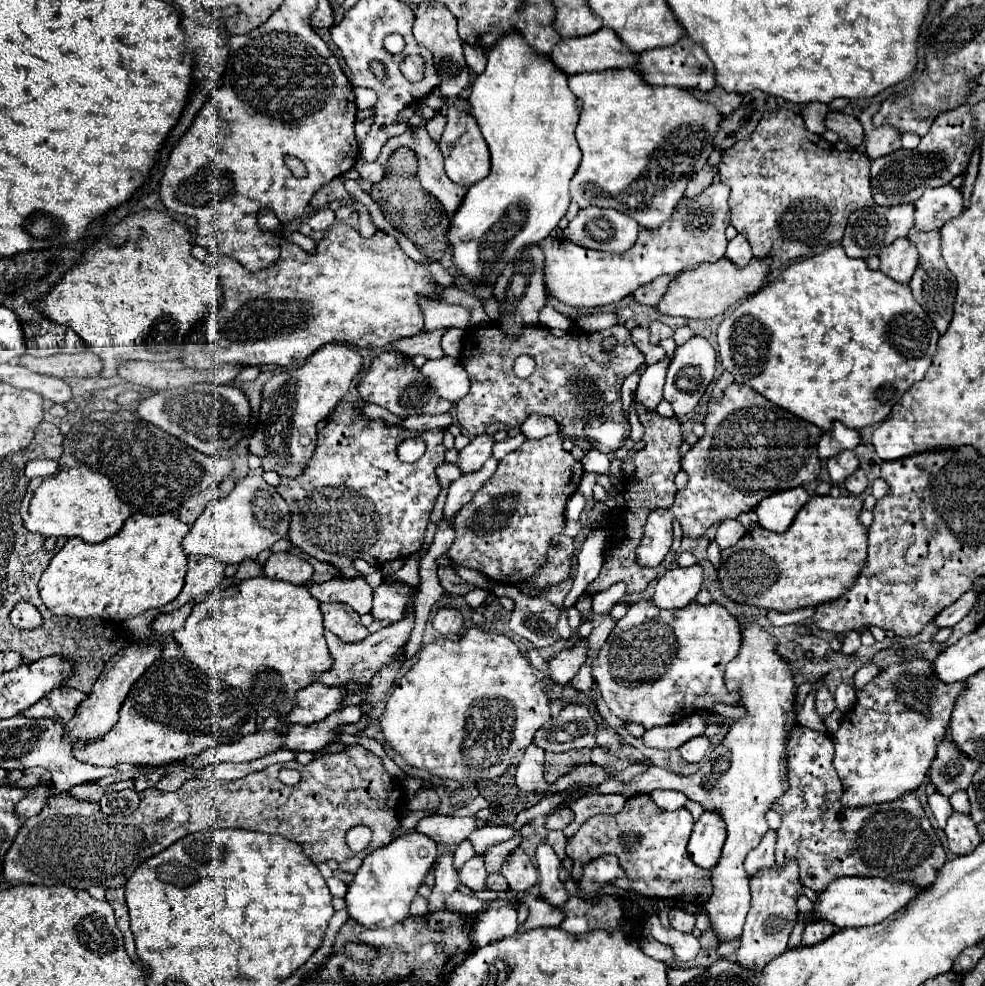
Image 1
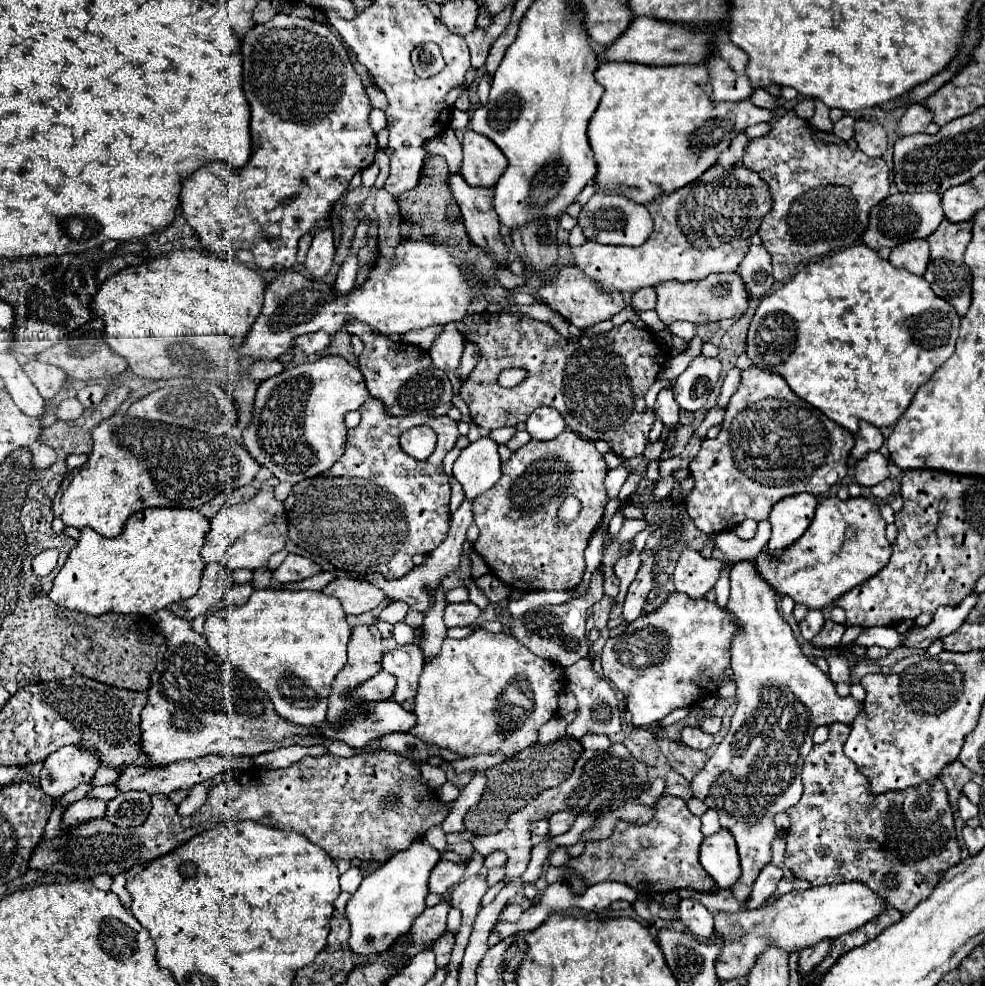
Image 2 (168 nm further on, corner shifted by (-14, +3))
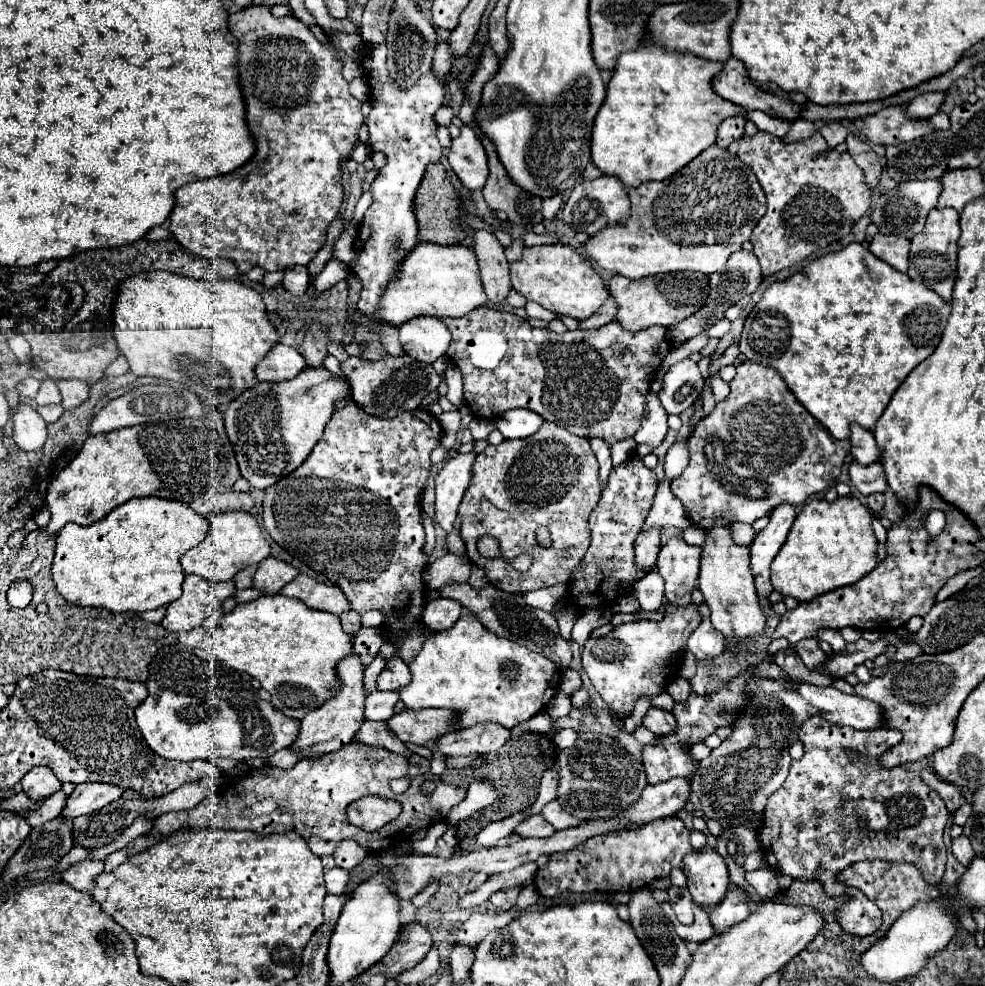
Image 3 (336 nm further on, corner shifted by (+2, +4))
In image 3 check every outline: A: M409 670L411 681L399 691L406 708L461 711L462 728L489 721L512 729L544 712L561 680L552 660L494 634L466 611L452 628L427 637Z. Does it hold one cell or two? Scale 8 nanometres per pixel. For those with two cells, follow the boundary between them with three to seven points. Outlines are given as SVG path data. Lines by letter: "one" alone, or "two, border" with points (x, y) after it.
A: one

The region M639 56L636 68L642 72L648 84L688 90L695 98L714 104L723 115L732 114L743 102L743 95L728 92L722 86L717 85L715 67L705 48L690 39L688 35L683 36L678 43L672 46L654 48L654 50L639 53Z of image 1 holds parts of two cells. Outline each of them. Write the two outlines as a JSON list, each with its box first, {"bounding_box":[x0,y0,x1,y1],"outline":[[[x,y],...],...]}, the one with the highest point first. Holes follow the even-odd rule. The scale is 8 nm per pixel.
[{"bounding_box":[636,35,717,92],"outline":[[[688,35],[683,36],[678,43],[672,46],[654,48],[654,50],[639,53],[639,56],[636,68],[642,72],[648,84],[702,92],[711,92],[717,85],[715,67],[705,48],[690,39]]]},{"bounding_box":[689,85,743,115],"outline":[[[716,85],[711,92],[702,92],[698,90],[689,90],[689,92],[692,93],[695,98],[714,104],[723,115],[732,114],[734,110],[740,107],[740,103],[743,102],[743,95],[728,92],[719,85]]]}]

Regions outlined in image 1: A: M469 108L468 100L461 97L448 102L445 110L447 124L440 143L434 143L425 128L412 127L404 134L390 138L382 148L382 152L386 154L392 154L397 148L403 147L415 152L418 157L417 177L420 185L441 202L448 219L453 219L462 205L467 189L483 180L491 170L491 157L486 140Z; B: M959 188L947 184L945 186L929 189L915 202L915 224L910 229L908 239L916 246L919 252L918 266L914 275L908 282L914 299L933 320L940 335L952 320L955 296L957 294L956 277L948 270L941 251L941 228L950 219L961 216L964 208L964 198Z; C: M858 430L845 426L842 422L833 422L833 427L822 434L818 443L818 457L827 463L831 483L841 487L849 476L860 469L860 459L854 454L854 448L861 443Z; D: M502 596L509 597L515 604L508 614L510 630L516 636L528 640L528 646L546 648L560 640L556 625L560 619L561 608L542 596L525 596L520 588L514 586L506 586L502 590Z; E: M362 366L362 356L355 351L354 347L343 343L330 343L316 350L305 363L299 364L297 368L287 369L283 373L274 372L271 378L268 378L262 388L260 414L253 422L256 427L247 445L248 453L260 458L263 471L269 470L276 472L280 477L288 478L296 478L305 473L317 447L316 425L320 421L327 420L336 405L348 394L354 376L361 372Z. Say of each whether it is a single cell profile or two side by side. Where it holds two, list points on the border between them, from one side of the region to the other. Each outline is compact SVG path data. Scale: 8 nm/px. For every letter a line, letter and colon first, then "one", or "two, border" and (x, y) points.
A: two, border (438, 143), (445, 173), (455, 183), (467, 188)
B: two, border (913, 228), (920, 230), (940, 229)
C: two, border (853, 451), (851, 449), (843, 450), (837, 455), (830, 457), (826, 462)
D: one
E: one

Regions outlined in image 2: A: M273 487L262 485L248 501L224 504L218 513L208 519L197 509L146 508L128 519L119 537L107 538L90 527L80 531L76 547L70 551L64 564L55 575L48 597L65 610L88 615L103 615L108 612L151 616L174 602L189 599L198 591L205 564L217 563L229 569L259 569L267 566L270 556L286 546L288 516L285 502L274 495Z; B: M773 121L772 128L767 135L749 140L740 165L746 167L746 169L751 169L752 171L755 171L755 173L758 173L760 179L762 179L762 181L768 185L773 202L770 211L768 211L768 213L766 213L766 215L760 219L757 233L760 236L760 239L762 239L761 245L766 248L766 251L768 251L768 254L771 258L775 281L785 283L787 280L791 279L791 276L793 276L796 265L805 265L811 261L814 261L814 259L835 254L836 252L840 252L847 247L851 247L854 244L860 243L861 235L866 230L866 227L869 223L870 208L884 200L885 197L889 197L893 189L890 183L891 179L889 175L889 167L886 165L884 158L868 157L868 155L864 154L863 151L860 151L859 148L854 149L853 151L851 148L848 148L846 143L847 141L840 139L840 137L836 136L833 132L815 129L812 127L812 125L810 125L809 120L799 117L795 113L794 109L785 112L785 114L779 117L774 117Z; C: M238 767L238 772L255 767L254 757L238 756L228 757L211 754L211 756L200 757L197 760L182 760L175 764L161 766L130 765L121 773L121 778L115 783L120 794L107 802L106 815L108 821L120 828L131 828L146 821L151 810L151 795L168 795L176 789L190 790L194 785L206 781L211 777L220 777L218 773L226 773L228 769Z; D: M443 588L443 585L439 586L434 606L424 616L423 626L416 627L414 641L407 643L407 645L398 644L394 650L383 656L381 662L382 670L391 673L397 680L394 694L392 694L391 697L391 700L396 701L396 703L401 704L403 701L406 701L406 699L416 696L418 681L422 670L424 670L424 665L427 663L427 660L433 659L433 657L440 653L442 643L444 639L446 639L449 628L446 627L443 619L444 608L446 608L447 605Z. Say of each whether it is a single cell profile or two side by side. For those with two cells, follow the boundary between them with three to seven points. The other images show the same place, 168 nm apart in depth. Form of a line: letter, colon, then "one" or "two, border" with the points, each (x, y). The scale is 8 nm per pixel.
A: two, border (210, 520), (200, 549), (201, 558), (205, 563)
B: one
C: two, border (121, 792), (138, 789), (147, 792), (150, 796)
D: two, border (423, 626), (425, 636), (422, 640), (421, 649), (426, 660)

